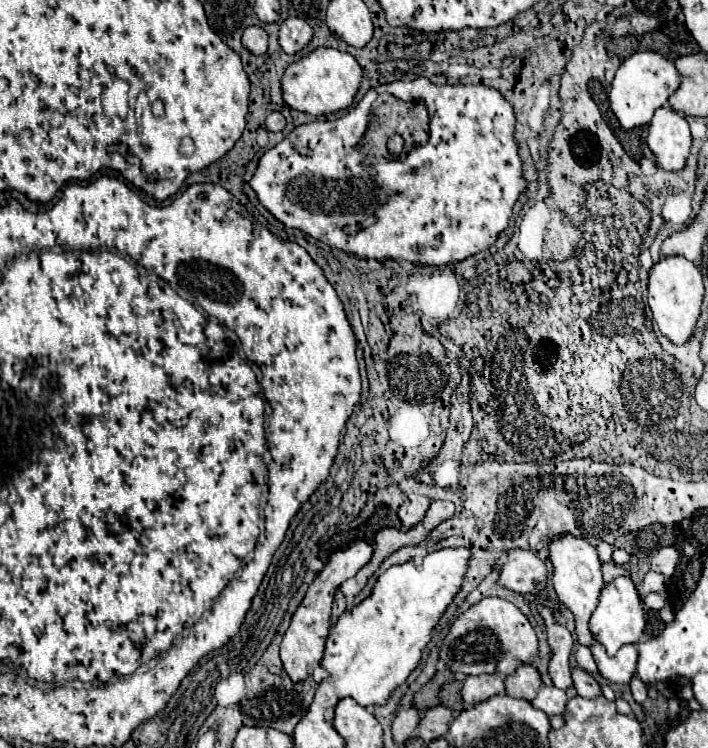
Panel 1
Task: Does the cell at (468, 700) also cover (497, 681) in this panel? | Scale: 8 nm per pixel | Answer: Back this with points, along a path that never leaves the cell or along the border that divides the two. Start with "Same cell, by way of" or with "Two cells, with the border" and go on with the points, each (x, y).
Same cell, by way of (479, 690)

